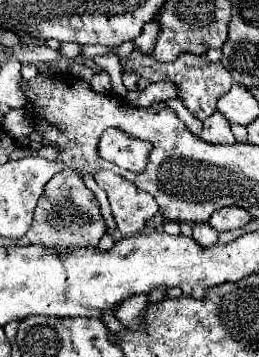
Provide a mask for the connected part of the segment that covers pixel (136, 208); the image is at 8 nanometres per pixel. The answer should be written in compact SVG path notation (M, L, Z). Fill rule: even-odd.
M96 171L94 181L106 191L112 205L112 217L124 237L142 233L146 219L158 213L158 203L150 193L140 191L124 177L112 171Z

